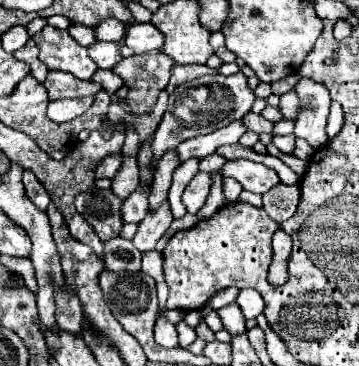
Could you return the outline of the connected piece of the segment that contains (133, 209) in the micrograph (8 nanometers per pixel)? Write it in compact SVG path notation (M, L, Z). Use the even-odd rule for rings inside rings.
M137 188L121 206L121 218L125 224L139 224L147 216L149 188Z

